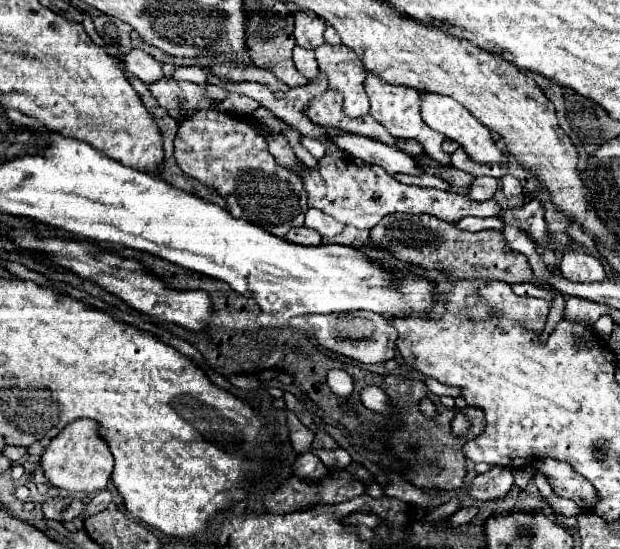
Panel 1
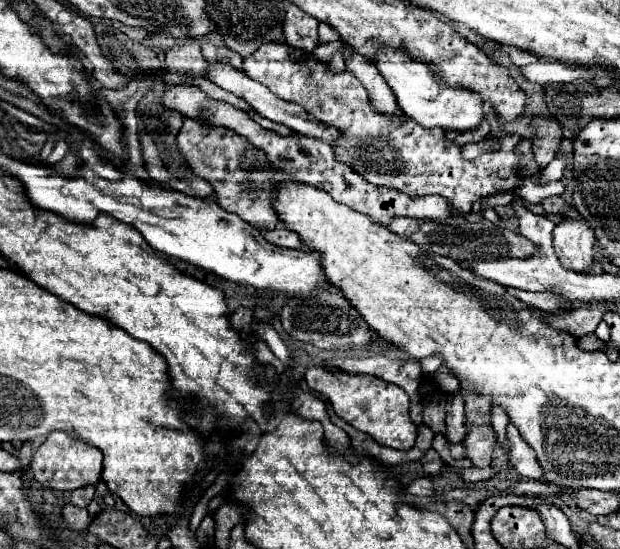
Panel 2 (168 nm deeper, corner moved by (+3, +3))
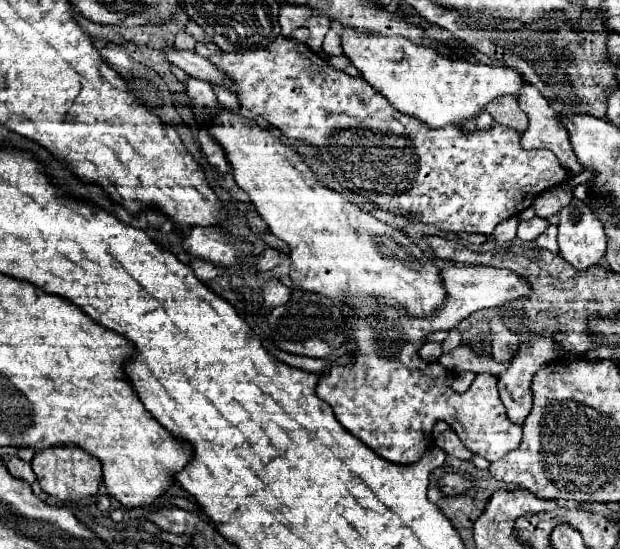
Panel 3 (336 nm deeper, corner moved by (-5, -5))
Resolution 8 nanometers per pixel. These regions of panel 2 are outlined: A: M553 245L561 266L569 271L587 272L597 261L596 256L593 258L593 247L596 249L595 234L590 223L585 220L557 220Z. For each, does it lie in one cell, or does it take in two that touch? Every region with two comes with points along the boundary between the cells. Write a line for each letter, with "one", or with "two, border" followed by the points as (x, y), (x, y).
A: one

